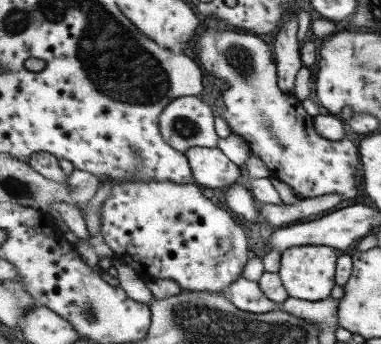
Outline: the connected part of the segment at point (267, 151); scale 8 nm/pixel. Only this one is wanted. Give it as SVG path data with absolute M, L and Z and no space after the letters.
M199 29L196 31L194 41L194 49L191 47L189 51L190 55L200 61L200 66L205 67L207 73L211 73L211 75L219 77L219 79L224 79L229 84L229 87L222 92L220 98L222 99L222 106L225 107L223 119L227 122L230 132L240 136L249 149L257 152L257 157L263 162L263 165L270 170L271 176L275 176L279 181L283 181L283 183L289 185L297 195L303 198L319 197L320 195L327 194L340 195L341 199L351 199L351 197L355 197L355 169L360 165L357 146L353 145L347 138L340 139L339 141L329 141L320 136L319 132L315 130L314 120L298 105L298 101L293 94L284 93L280 90L278 85L275 85L276 63L273 63L273 57L271 57L269 47L267 47L261 39L257 39L255 33L242 32L236 29L223 31L223 33L217 30L209 31L209 29Z

